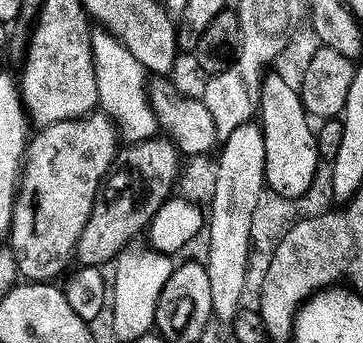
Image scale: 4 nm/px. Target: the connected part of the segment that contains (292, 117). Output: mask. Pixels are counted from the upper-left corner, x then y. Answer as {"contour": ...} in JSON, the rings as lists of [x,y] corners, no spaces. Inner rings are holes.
{"contour":[[[268,72],[263,79],[263,85],[259,89],[259,108],[257,121],[263,130],[265,139],[265,185],[276,198],[279,197],[303,197],[311,189],[315,181],[315,172],[321,166],[318,147],[316,145],[316,130],[311,127],[309,114],[303,107],[303,101],[299,98],[298,88],[294,84],[287,85],[287,81],[277,74]]]}

